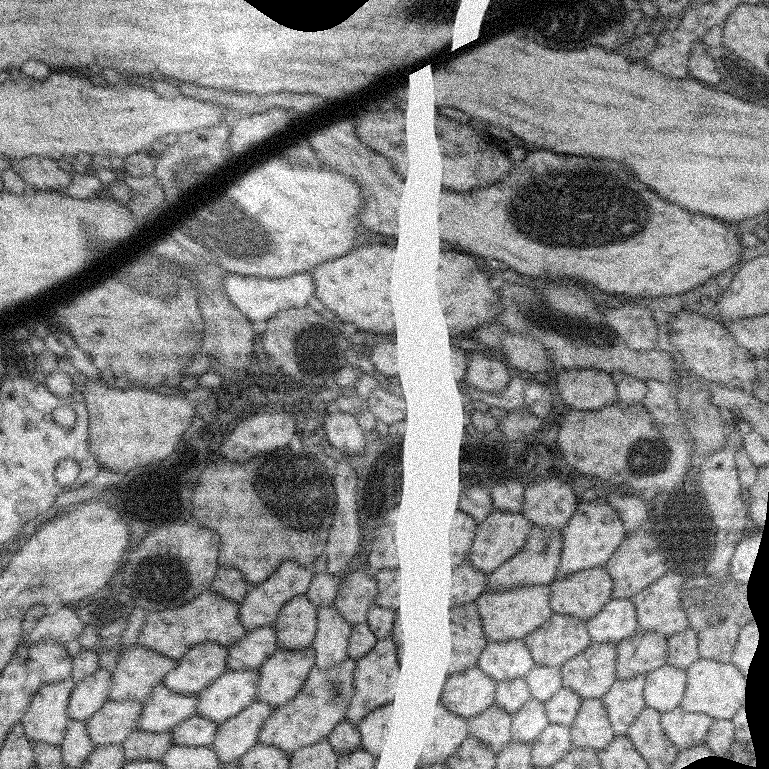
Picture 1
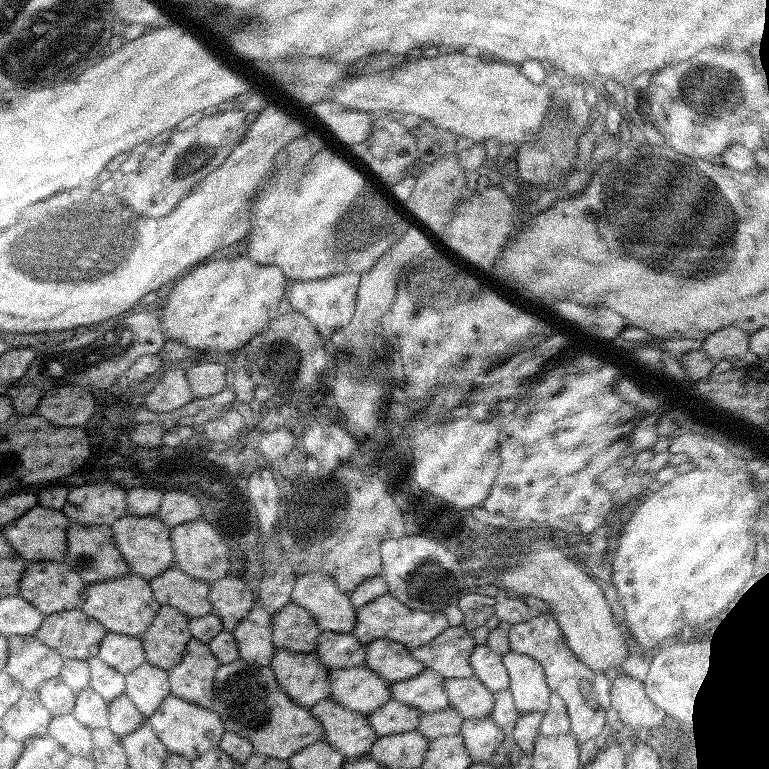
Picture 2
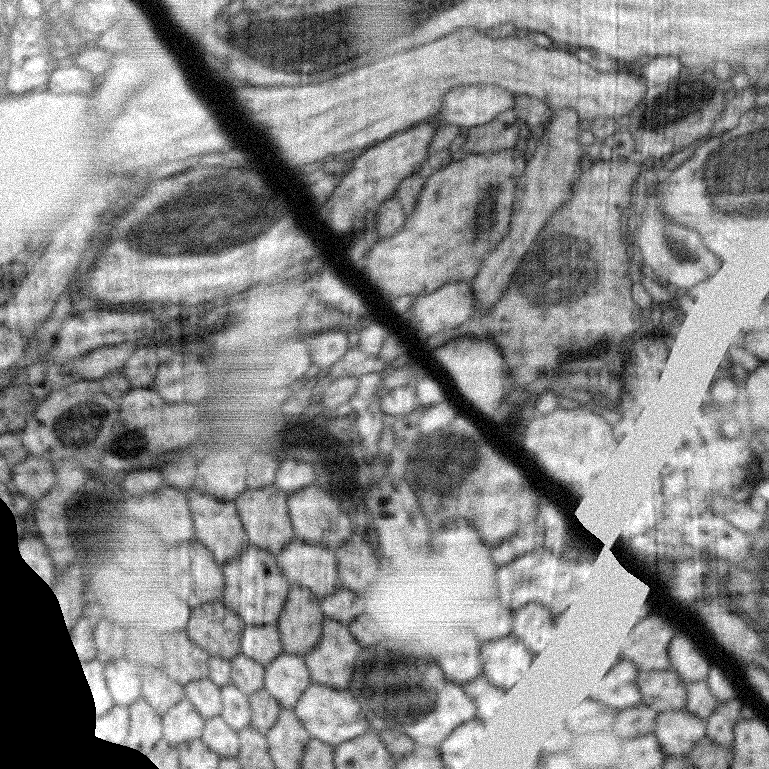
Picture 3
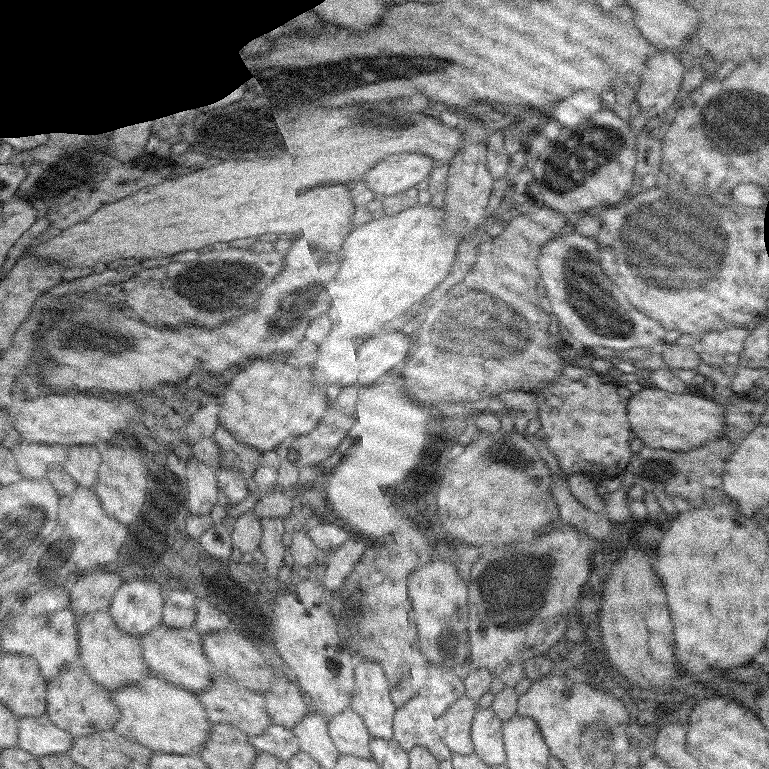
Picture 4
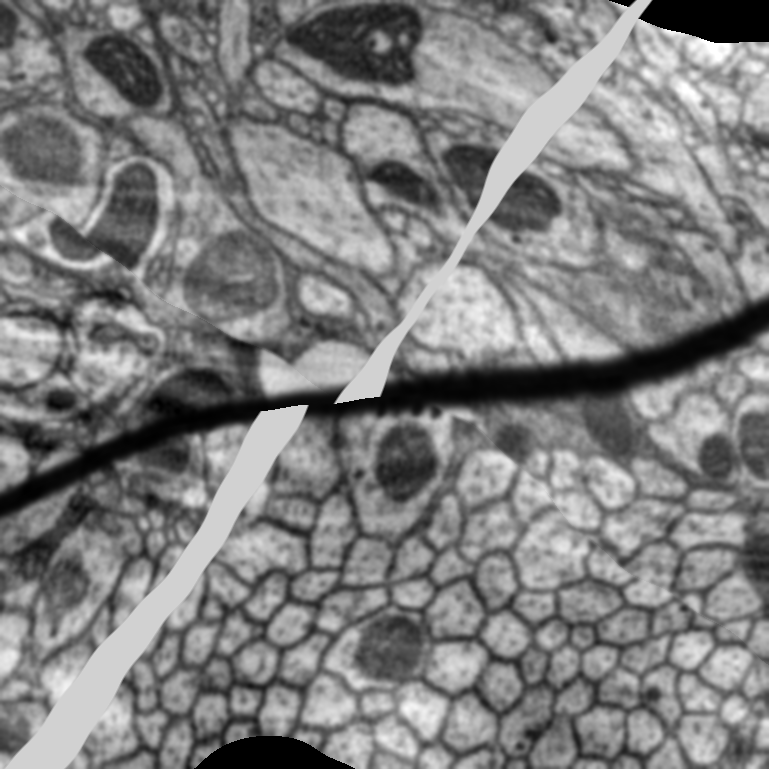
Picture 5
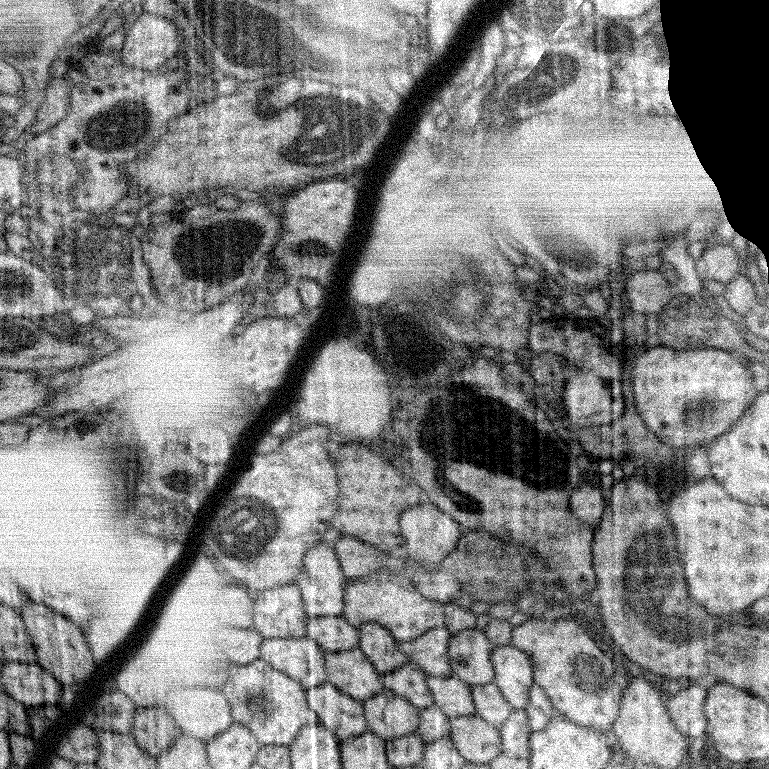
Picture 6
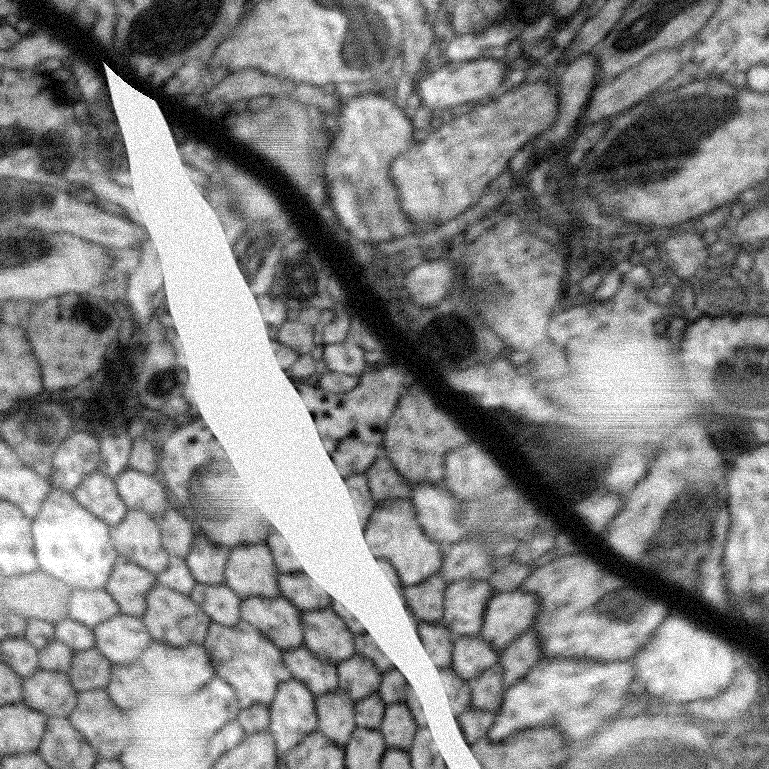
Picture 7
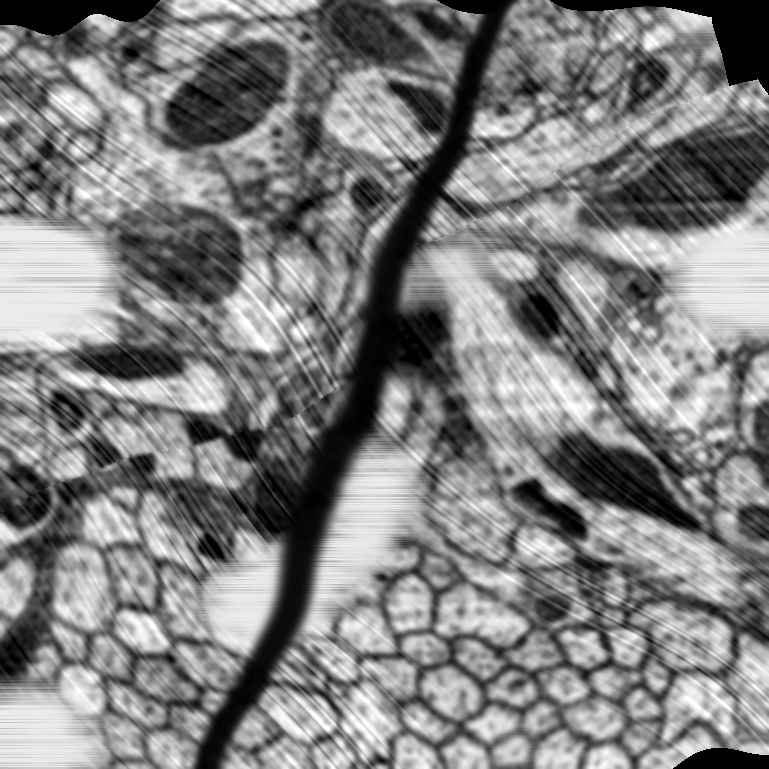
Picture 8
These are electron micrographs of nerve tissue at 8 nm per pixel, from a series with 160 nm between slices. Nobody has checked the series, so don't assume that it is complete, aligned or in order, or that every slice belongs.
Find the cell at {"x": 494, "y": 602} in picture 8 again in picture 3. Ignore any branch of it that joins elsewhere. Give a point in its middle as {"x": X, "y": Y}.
{"x": 531, "y": 579}

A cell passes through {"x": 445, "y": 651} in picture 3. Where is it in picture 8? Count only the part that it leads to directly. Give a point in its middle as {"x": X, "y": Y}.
{"x": 396, "y": 676}

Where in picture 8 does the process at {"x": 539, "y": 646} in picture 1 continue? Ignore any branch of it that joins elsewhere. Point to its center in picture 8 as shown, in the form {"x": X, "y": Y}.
{"x": 208, "y": 666}

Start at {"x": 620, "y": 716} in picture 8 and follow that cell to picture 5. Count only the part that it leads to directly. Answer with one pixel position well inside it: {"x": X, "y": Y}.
{"x": 176, "y": 694}

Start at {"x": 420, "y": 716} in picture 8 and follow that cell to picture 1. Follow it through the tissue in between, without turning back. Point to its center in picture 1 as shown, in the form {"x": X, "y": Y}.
{"x": 234, "y": 735}

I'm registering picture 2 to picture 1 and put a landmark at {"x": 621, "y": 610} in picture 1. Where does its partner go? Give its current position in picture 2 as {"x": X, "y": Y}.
{"x": 7, "y": 613}

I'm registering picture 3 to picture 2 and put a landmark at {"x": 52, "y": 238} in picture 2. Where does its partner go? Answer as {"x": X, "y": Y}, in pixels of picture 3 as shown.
{"x": 163, "y": 216}

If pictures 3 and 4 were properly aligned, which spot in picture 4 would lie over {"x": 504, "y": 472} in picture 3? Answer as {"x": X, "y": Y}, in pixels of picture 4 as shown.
{"x": 390, "y": 623}

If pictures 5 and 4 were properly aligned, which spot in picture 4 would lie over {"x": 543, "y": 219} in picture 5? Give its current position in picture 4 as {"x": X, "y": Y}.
{"x": 198, "y": 302}

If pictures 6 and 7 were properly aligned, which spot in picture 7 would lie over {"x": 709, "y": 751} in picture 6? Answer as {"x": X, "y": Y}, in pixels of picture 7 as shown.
{"x": 759, "y": 691}

